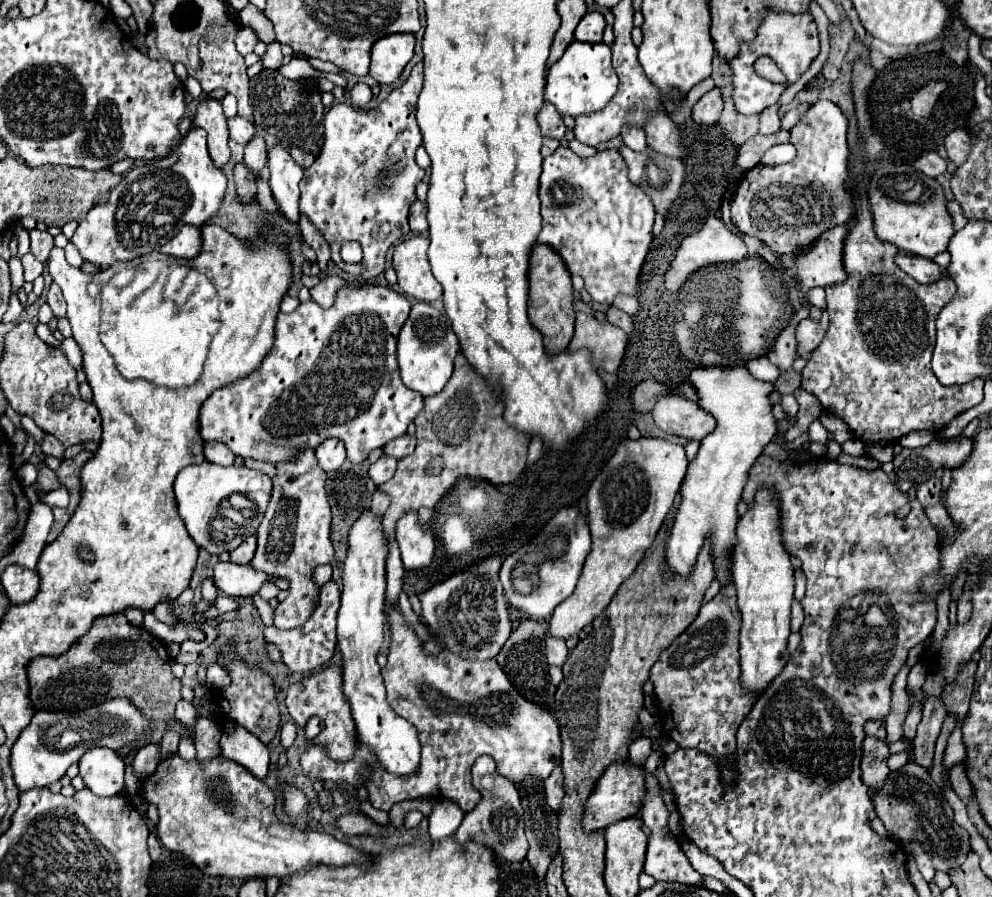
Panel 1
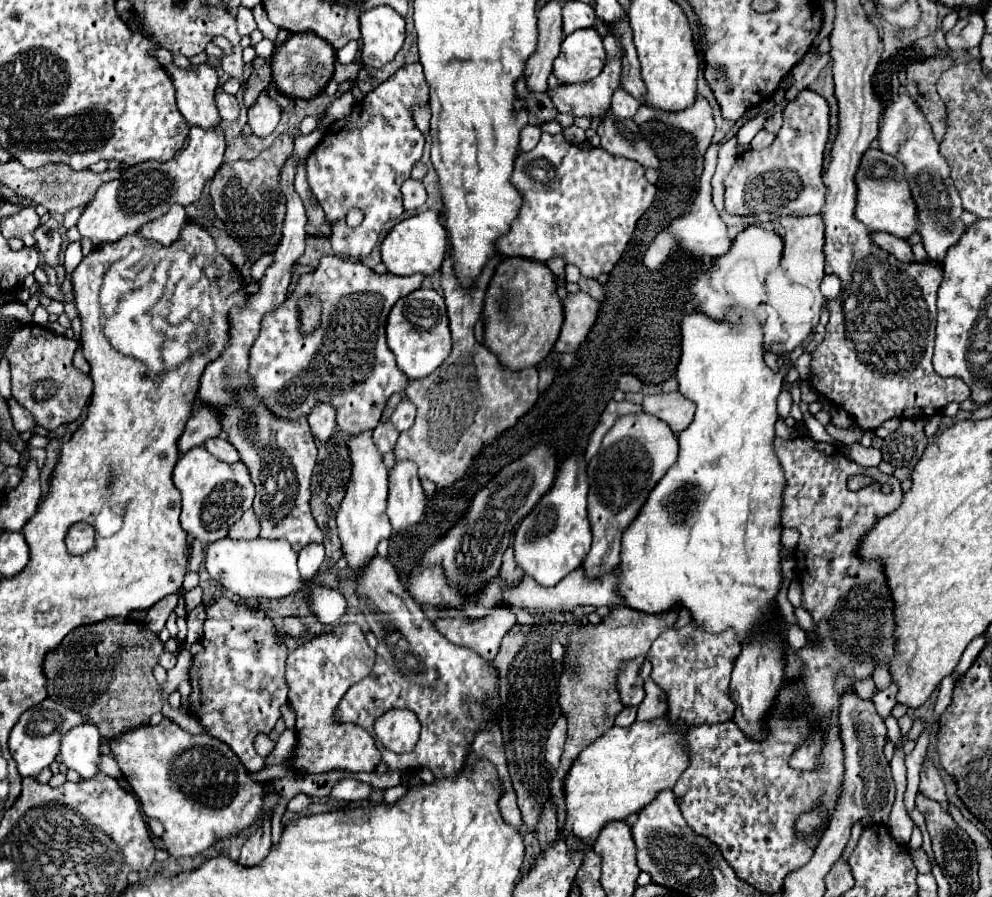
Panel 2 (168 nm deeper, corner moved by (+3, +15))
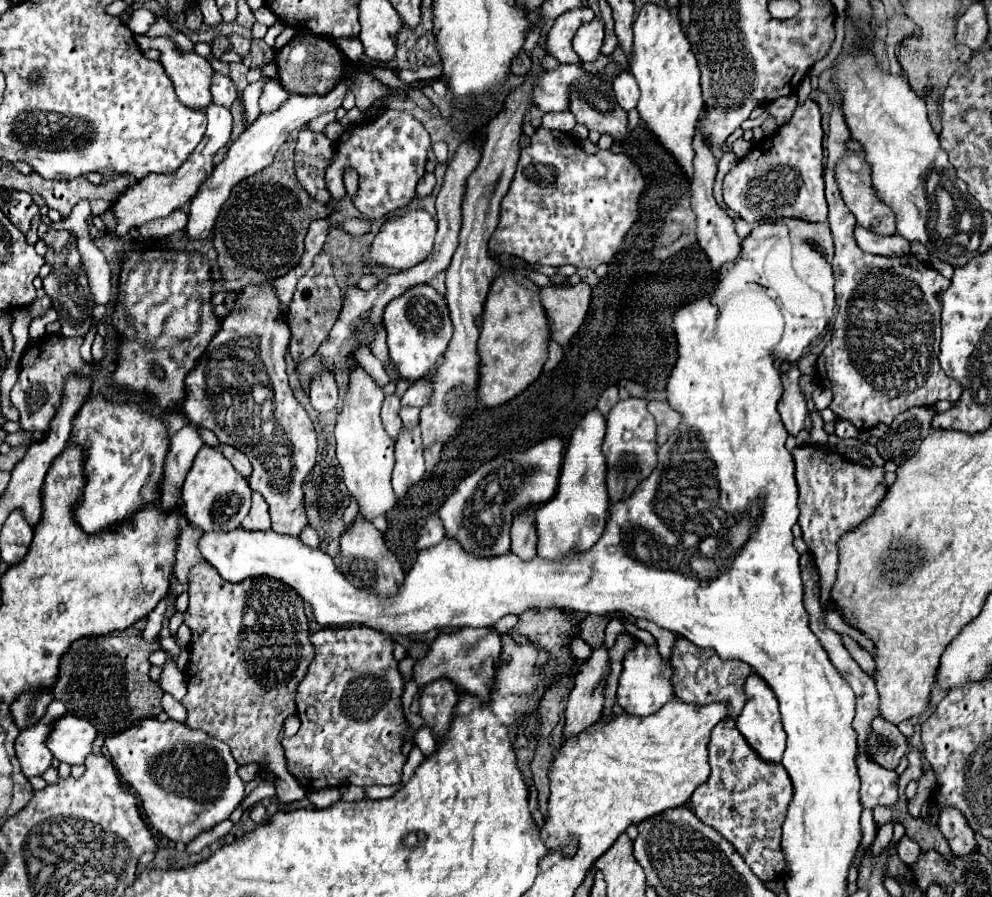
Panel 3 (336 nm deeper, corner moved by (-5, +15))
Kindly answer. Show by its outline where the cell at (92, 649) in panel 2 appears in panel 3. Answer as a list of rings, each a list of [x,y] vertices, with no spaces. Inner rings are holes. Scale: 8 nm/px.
[[[133,628],[125,632],[113,632],[111,636],[103,636],[101,640],[99,636],[75,640],[61,658],[59,680],[53,688],[53,696],[67,706],[69,714],[91,720],[91,724],[95,724],[99,734],[103,736],[119,734],[137,720],[155,718],[163,710],[163,690],[159,682],[153,682],[149,678],[149,656],[161,648],[159,642],[161,638],[147,642]]]

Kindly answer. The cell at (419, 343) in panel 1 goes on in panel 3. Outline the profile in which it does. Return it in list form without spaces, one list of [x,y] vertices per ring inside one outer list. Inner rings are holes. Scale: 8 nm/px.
[[[429,284],[415,286],[403,296],[391,300],[391,304],[387,304],[385,308],[383,324],[387,332],[391,360],[395,362],[399,374],[407,380],[419,380],[427,376],[437,366],[439,358],[445,354],[453,336],[453,324],[449,318],[447,302]]]

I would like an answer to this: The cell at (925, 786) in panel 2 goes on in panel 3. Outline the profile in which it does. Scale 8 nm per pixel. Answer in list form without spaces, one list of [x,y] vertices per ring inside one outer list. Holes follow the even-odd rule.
[[[945,806],[941,810],[941,820],[939,820],[939,830],[943,836],[949,840],[951,852],[955,854],[969,854],[975,848],[975,838],[971,826],[965,822],[965,816],[957,812],[957,808]]]

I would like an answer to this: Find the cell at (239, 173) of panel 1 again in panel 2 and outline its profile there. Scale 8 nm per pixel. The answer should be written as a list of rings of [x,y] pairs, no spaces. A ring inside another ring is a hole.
[[[279,134],[271,148],[261,152],[253,160],[237,160],[223,164],[211,180],[211,198],[217,218],[231,230],[237,240],[251,244],[245,248],[245,258],[257,262],[265,254],[273,254],[283,236],[285,218],[285,198],[279,188],[281,168],[293,152],[293,138],[289,134]]]

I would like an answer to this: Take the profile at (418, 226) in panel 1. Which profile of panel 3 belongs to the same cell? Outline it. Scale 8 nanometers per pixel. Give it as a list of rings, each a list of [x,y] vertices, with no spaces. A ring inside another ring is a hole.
[[[425,174],[425,176],[419,180],[419,184],[417,184],[417,190],[415,190],[417,198],[427,198],[427,196],[431,196],[433,186],[435,186],[435,176],[433,176],[433,174]]]

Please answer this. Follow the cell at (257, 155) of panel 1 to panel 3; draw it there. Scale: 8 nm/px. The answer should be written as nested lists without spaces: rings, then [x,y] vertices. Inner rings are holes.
[[[271,80],[263,86],[263,94],[259,98],[259,108],[261,114],[267,112],[275,112],[275,108],[281,108],[281,104],[285,104],[285,100],[289,98],[287,90],[279,84],[279,80]]]

